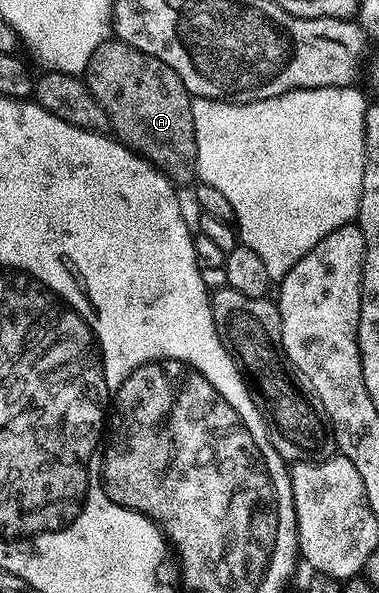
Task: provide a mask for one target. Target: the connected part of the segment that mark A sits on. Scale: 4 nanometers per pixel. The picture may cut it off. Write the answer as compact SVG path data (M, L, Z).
M107 40L91 52L83 81L91 96L99 100L103 112L107 112L112 133L120 141L162 170L170 182L194 181L197 145L191 116L193 98L173 69L167 68L163 60L139 52L139 48L131 48L126 42Z

